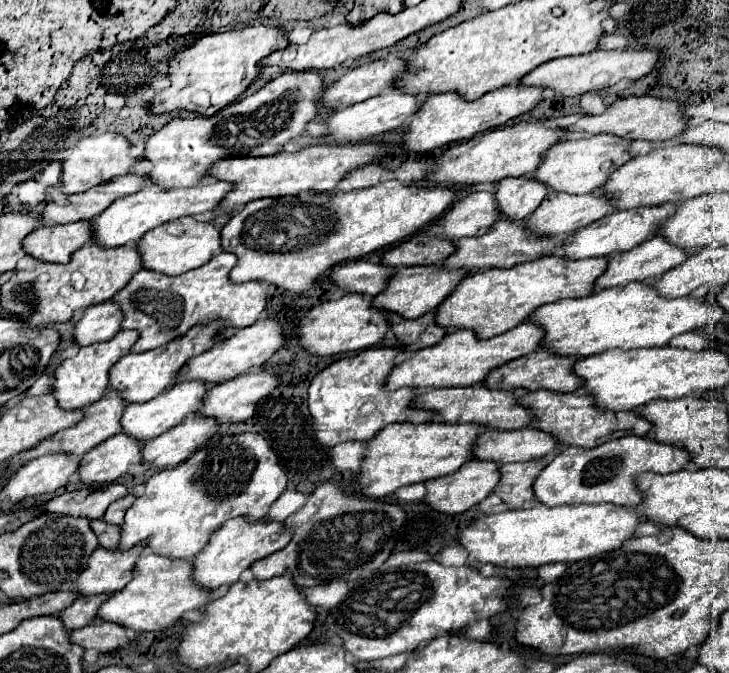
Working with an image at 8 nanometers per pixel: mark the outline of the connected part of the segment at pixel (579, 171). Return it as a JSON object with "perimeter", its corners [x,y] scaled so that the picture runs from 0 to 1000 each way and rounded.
{"perimeter":[[[818,199],[818,202],[809,202],[809,205],[798,205],[798,208],[765,211],[754,223],[746,226],[749,232],[743,235],[738,250],[733,253],[730,267],[743,270],[754,282],[776,285],[776,288],[815,285],[834,267],[834,262],[845,250],[850,250],[853,244],[859,244],[867,235],[864,226],[861,226],[864,214],[867,214],[864,208],[837,202],[837,199]]]}

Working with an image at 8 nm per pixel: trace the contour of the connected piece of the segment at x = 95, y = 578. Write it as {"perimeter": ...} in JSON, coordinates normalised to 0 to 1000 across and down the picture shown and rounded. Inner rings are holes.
{"perimeter":[[[198,811],[156,820],[132,814],[115,850],[110,850],[110,856],[104,859],[99,877],[112,886],[126,886],[126,883],[154,883],[170,874],[170,868],[181,862],[184,838],[195,817]]]}

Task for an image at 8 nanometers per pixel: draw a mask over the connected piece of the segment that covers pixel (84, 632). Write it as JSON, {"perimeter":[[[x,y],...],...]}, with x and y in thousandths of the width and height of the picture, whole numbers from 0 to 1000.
{"perimeter":[[[126,924],[110,936],[102,936],[96,939],[96,951],[102,957],[110,957],[115,966],[132,969],[154,969],[178,957],[173,936],[151,924]]]}

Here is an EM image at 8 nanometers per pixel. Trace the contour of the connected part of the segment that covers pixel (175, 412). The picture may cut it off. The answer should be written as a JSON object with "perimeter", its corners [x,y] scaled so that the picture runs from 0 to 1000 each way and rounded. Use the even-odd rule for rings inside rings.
{"perimeter":[[[250,568],[241,571],[236,577],[228,577],[225,582],[219,582],[219,588],[209,591],[203,600],[178,600],[173,603],[165,630],[167,630],[167,642],[187,651],[187,654],[209,654],[214,648],[219,648],[222,642],[233,639],[236,633],[247,630],[250,624],[255,624],[258,618],[263,618],[269,612],[269,606],[274,606],[277,588],[283,585],[283,571],[280,568]]]}

